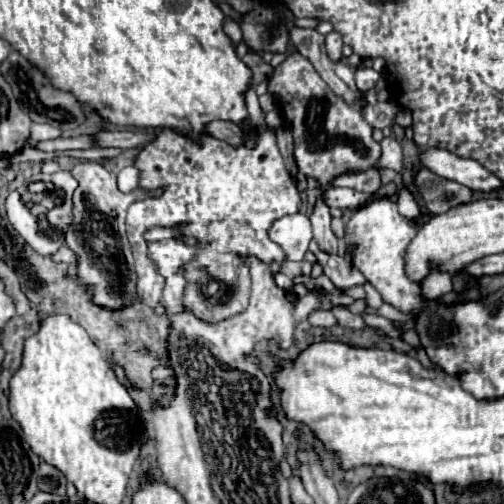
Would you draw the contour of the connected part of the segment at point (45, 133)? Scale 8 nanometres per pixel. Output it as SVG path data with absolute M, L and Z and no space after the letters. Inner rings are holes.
M34 124L30 138L40 142L40 140L54 140L54 138L60 138L60 136L62 136L60 128L54 128L50 124Z

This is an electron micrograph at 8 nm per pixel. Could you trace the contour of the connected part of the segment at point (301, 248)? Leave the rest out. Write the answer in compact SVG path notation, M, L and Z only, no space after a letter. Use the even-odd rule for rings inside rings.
M298 212L274 220L274 224L268 230L268 236L284 250L288 260L302 260L312 240L312 226L308 216Z

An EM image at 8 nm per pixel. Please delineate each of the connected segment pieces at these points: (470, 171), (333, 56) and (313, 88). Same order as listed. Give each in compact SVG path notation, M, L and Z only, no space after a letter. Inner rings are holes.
M422 148L420 162L434 174L438 174L446 180L454 180L462 186L468 186L474 192L476 190L492 192L502 186L502 182L492 172L488 172L480 162L460 158L442 148Z
M330 32L326 36L326 54L332 62L342 60L342 36L338 32Z
M294 52L274 68L268 80L268 92L280 102L288 130L294 136L294 158L302 174L314 176L326 184L336 174L352 170L362 172L378 164L380 144L372 140L372 126L356 108L348 106L322 82L302 54Z

